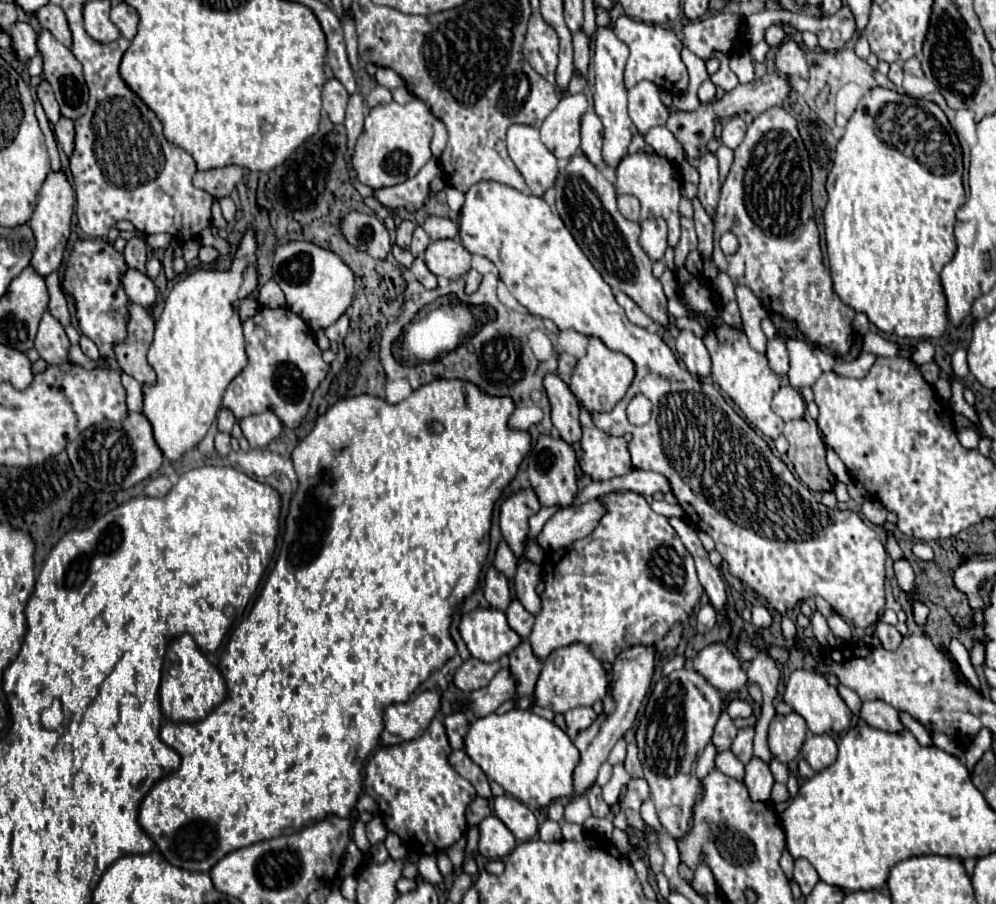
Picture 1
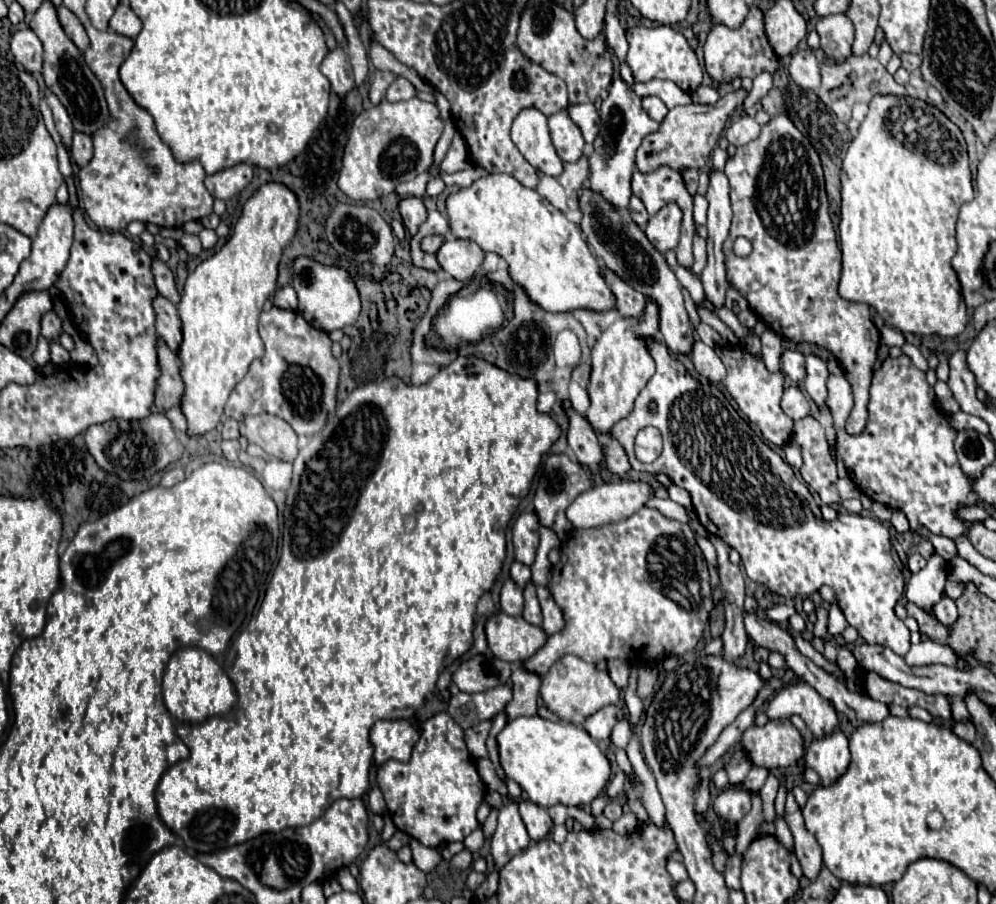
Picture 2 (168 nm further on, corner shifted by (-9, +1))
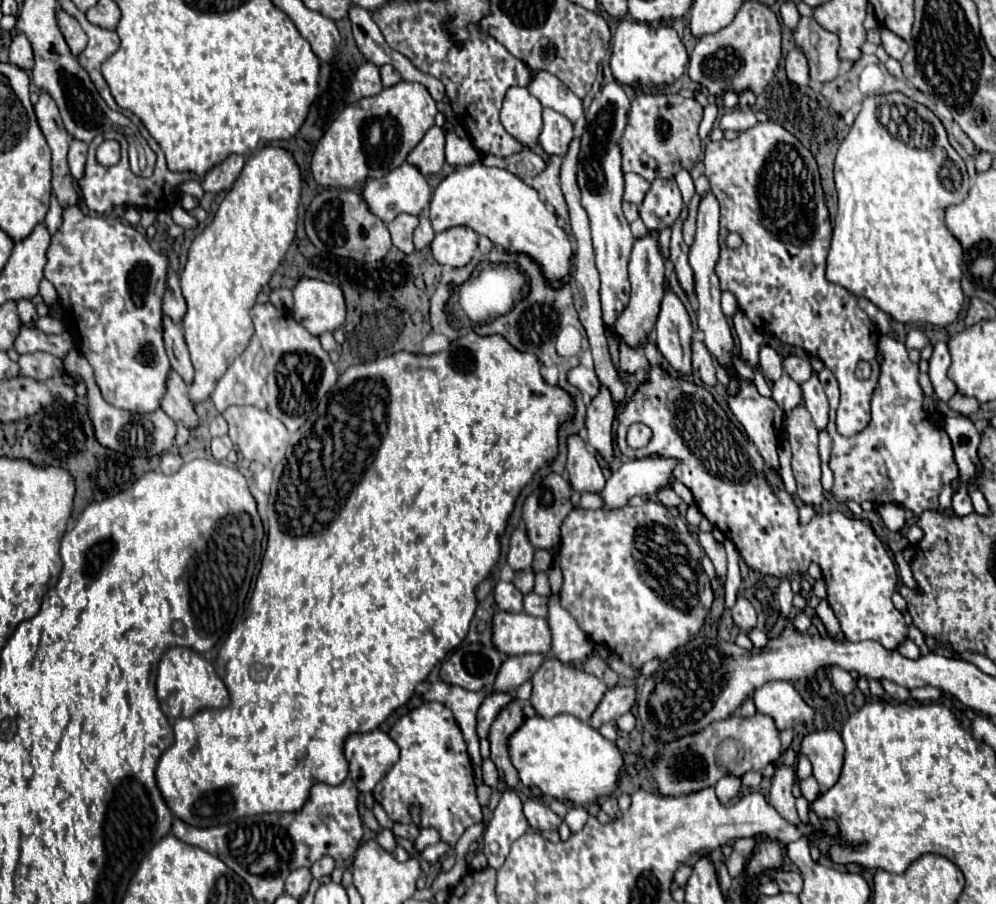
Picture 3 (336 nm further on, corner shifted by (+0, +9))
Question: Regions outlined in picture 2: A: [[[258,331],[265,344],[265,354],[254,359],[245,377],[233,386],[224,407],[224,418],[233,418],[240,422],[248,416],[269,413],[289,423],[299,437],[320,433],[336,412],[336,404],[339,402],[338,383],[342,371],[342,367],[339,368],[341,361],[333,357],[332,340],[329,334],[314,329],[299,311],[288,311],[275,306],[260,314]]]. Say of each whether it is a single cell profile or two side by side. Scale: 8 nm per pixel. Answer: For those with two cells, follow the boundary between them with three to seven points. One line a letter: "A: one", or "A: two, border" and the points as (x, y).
A: one

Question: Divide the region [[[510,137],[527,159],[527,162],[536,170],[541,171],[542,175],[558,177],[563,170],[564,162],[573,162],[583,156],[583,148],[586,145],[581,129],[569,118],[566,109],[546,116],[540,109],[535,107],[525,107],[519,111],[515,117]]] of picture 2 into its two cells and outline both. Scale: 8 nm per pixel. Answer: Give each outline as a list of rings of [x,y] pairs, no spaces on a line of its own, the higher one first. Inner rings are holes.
[[[525,107],[515,117],[510,137],[527,159],[527,162],[542,175],[558,177],[563,170],[563,161],[553,146],[548,116],[535,107]]]
[[[566,109],[548,116],[548,127],[553,146],[563,162],[573,162],[583,156],[586,145],[581,129],[569,118]]]

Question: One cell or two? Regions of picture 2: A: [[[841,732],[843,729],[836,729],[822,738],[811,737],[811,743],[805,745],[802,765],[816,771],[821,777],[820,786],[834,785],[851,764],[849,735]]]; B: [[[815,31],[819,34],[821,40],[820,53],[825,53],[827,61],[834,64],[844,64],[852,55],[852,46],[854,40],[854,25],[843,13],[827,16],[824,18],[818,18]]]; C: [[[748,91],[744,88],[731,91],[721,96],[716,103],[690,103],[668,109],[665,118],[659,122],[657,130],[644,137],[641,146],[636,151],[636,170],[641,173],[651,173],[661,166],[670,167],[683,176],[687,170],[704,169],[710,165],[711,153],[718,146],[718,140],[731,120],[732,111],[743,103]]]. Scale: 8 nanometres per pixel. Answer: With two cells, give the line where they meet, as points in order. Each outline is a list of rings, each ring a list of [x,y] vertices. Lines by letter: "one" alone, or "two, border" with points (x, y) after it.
A: one
B: one
C: one

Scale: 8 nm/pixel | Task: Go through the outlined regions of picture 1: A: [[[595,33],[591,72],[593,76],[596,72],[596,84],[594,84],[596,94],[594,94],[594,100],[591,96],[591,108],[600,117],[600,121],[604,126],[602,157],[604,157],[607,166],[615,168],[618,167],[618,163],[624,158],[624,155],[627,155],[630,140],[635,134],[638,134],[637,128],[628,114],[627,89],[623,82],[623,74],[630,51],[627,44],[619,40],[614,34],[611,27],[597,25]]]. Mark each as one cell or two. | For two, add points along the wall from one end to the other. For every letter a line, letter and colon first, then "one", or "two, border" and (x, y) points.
A: one

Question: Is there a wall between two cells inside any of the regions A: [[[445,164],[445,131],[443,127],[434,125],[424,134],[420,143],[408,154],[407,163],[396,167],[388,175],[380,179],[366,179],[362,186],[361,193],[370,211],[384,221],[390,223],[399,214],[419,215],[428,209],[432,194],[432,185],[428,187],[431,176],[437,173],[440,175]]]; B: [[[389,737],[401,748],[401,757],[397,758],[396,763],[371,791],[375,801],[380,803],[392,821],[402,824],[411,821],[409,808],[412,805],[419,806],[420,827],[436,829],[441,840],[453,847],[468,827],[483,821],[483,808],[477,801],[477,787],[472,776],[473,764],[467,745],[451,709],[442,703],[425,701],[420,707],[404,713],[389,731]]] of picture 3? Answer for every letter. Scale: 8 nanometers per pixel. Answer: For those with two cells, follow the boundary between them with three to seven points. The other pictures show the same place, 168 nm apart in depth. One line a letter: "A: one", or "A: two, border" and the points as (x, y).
A: two, border (407, 163), (415, 166), (429, 179)
B: one

